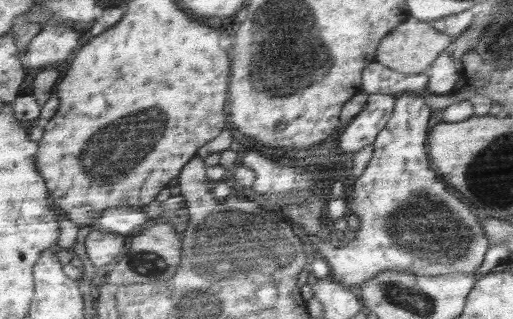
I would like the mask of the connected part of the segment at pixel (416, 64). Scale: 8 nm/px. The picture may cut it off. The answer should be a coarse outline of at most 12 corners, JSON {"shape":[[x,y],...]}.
{"shape":[[411,16],[383,38],[378,62],[423,73],[452,40]]}

